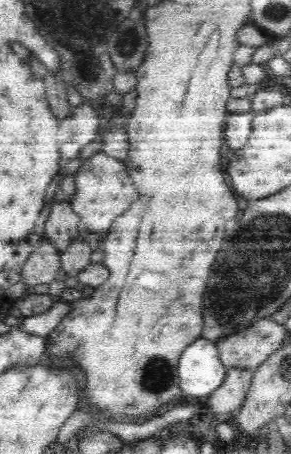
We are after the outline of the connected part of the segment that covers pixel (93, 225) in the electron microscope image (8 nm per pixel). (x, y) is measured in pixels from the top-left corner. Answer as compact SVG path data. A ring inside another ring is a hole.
M97 152L89 157L74 175L76 193L71 199L72 210L80 217L82 231L105 235L112 223L138 198L137 188L127 173L125 162Z

